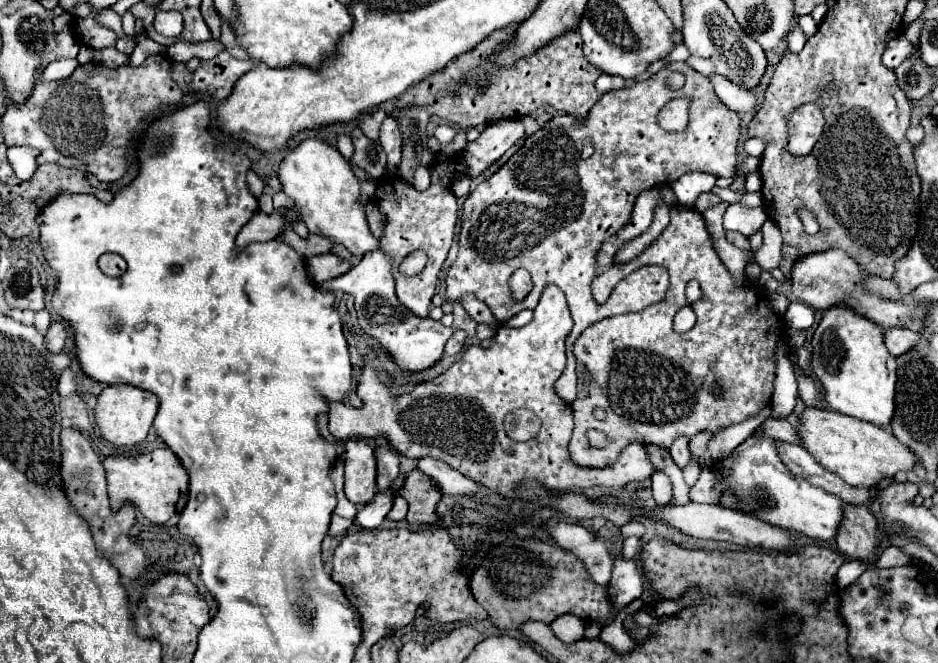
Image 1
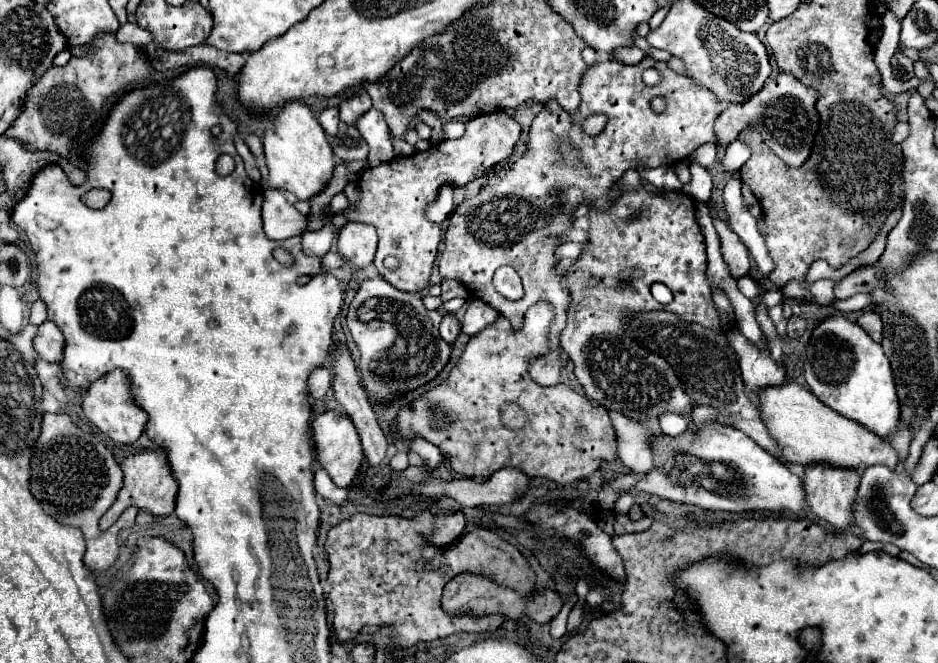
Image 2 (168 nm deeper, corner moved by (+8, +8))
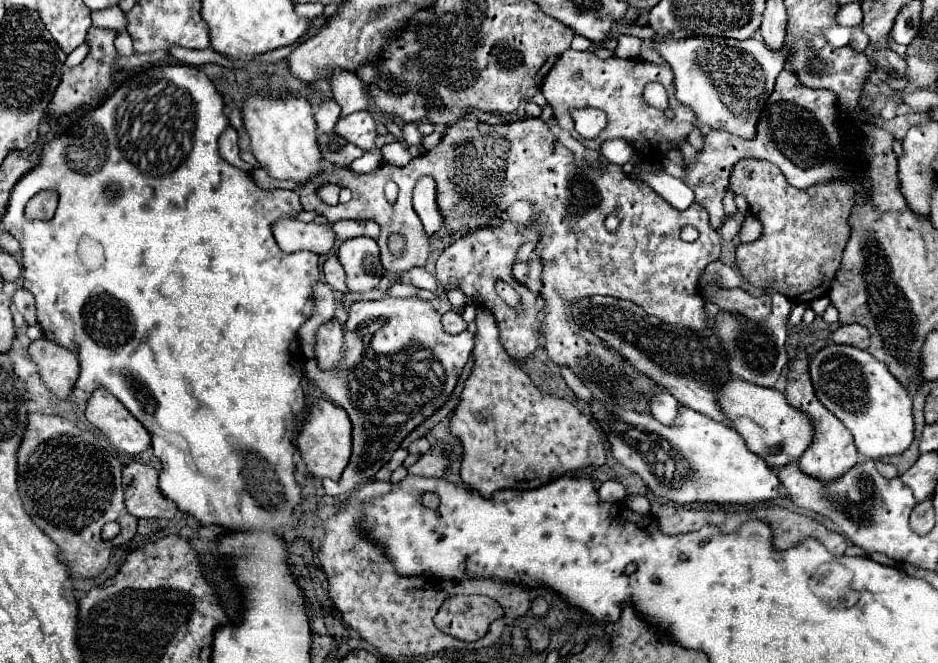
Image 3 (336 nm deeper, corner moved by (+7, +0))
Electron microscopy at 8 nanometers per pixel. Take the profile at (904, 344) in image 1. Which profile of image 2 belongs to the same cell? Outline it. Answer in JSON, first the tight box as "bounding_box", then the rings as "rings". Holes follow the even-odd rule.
{"bounding_box":[856,311,882,341],"rings":[[[864,311],[866,315],[860,315],[856,319],[856,323],[874,339],[874,341],[880,341],[880,335],[882,335],[882,323],[880,323],[880,317],[876,317],[876,313],[872,311]]]}

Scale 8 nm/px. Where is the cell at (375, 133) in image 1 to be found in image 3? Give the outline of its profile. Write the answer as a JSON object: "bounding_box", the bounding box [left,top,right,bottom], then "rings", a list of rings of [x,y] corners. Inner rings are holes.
{"bounding_box":[329,69,369,117],"rings":[[[337,69],[329,83],[333,87],[333,99],[341,105],[341,117],[367,109],[369,93],[365,83],[359,81],[355,73]]]}

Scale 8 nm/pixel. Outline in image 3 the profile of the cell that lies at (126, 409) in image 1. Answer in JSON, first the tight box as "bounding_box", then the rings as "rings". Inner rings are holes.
{"bounding_box":[85,389,151,453],"rings":[[[95,389],[87,401],[85,417],[101,433],[105,433],[111,443],[125,453],[141,453],[151,443],[147,429],[123,407],[123,403],[109,395],[107,389]]]}

